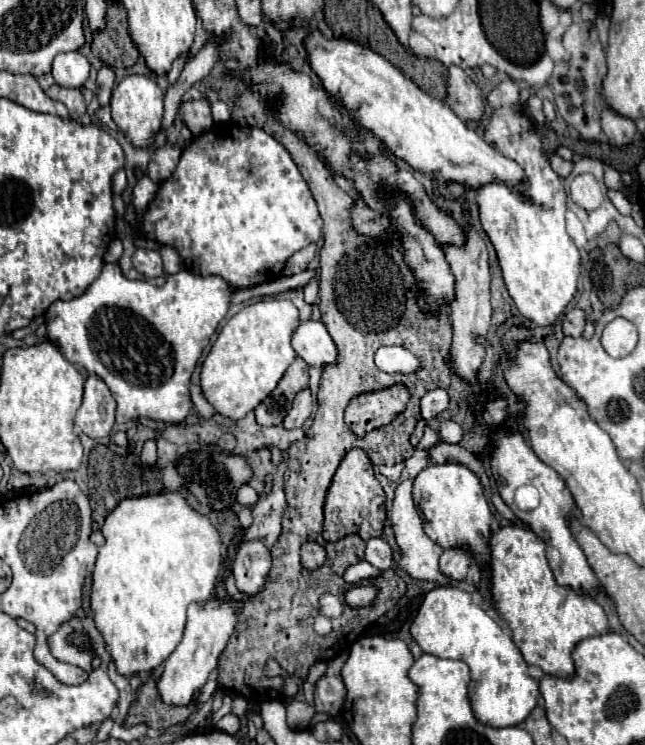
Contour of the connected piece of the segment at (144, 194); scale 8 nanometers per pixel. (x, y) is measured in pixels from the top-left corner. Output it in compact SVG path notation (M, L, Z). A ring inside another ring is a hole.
M147 175L137 181L137 185L133 189L133 203L135 203L137 213L141 213L147 207L147 203L153 199L155 191L157 191L157 185Z

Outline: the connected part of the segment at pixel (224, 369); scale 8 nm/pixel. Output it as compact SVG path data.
M263 299L259 303L251 303L227 321L201 367L201 391L217 413L231 419L243 419L277 387L287 367L297 359L295 349L291 347L291 335L295 333L297 325L299 309L289 299Z

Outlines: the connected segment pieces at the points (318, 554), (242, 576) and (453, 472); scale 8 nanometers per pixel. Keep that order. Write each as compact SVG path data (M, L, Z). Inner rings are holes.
M313 541L303 545L303 549L301 549L301 563L303 563L303 567L317 569L317 567L323 565L323 561L325 561L325 549L321 545L317 545Z
M257 539L251 543L243 543L233 561L233 575L237 581L237 589L241 589L249 597L255 595L265 585L269 567L271 567L271 553L265 547L265 543L259 543Z
M429 463L413 483L413 493L419 513L425 517L427 535L437 541L443 549L447 547L467 547L471 553L479 555L481 565L489 559L489 537L491 537L491 511L483 495L479 477L461 463Z

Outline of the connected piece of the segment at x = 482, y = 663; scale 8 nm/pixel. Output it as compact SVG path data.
M435 587L429 591L411 625L411 637L419 643L423 653L461 659L471 669L469 699L475 717L489 727L521 725L535 709L539 699L539 685L529 677L527 663L497 621L493 621L481 607L471 601L471 593L457 587Z

